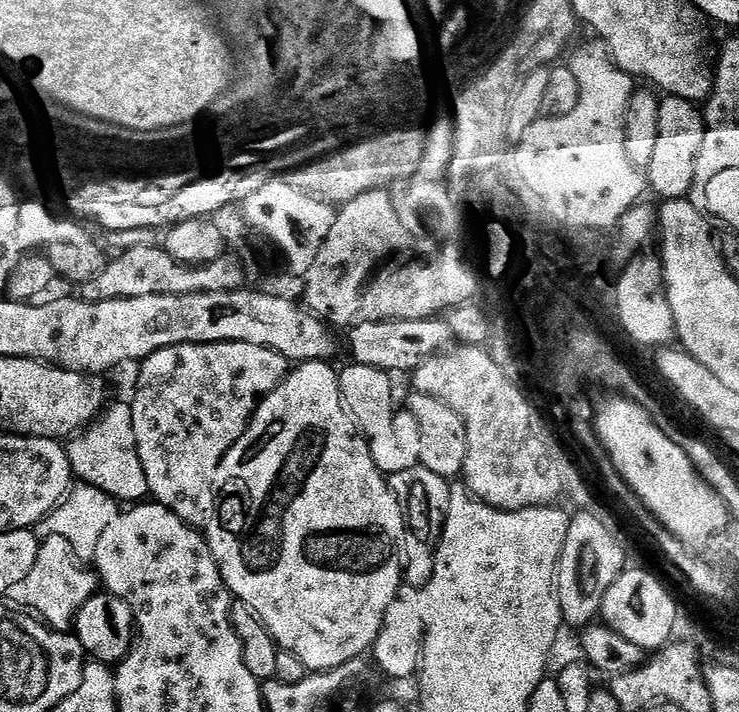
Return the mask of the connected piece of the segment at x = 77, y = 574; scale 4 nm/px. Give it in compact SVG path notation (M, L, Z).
M44 536L40 541L38 558L34 558L34 567L30 569L30 574L26 574L26 578L22 578L22 582L10 586L7 599L11 601L17 609L27 610L29 613L42 618L44 623L54 631L71 633L74 628L77 610L80 609L91 596L97 595L97 592L98 577L95 571L93 571L85 561L77 558L72 548L66 550L66 538Z

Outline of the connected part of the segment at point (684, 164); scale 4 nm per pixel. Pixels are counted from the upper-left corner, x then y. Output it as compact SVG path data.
M665 95L658 114L658 143L654 158L646 169L647 187L660 195L661 201L683 200L691 193L698 150L704 137L704 117L695 103Z

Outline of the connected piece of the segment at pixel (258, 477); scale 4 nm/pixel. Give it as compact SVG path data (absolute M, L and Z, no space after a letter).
M306 360L297 363L284 377L283 382L269 392L256 408L248 422L248 429L234 442L232 449L224 455L224 461L216 472L214 495L216 501L206 525L206 539L214 558L220 567L228 591L238 600L244 600L258 613L260 620L268 627L269 634L283 651L293 652L302 658L305 669L312 672L326 672L346 662L363 657L364 651L375 645L386 610L398 598L396 592L402 584L402 541L406 531L404 511L398 498L392 492L392 485L385 473L374 462L367 439L358 431L340 397L340 377L331 363L322 360Z

